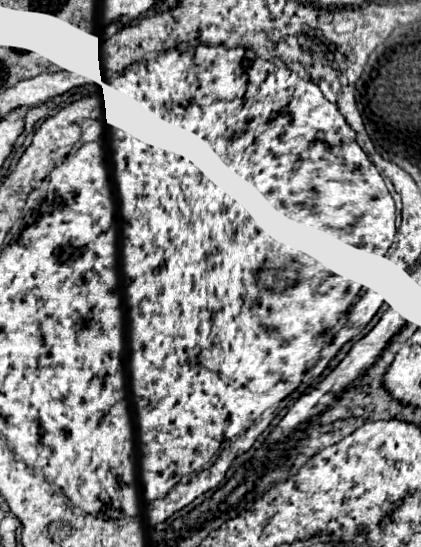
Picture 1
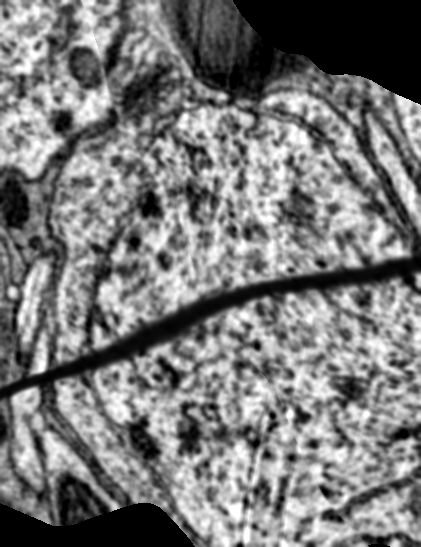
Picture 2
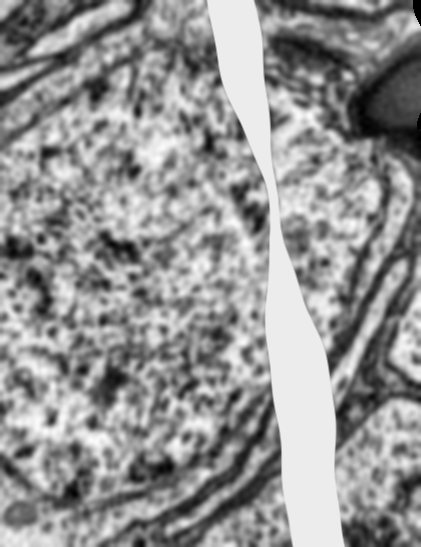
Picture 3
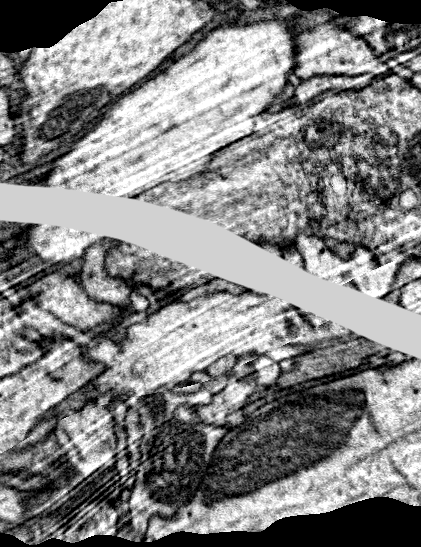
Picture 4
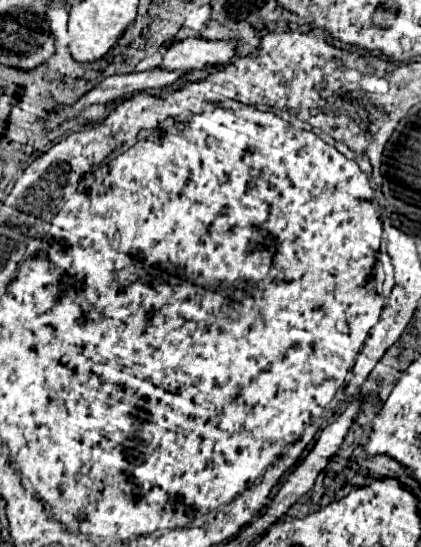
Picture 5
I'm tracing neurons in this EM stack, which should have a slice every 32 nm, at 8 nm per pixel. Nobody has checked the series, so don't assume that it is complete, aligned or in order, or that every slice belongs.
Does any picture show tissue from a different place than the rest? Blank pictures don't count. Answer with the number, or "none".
4

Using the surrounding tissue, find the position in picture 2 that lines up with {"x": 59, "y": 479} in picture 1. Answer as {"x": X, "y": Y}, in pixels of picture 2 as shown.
{"x": 374, "y": 484}

